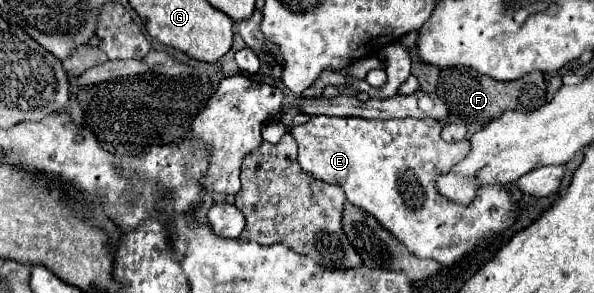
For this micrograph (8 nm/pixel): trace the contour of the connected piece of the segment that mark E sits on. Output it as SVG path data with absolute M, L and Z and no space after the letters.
M311 116L305 124L291 128L291 134L299 144L299 164L305 172L323 182L339 184L351 204L373 214L395 238L409 248L409 252L417 254L419 258L433 258L443 266L453 266L469 252L483 246L489 238L501 236L503 230L511 228L517 206L511 202L509 192L501 184L481 186L475 202L469 206L459 206L439 196L435 178L439 174L447 174L453 164L469 154L469 140L449 144L441 138L441 128L443 124L431 118L367 120L357 116Z

